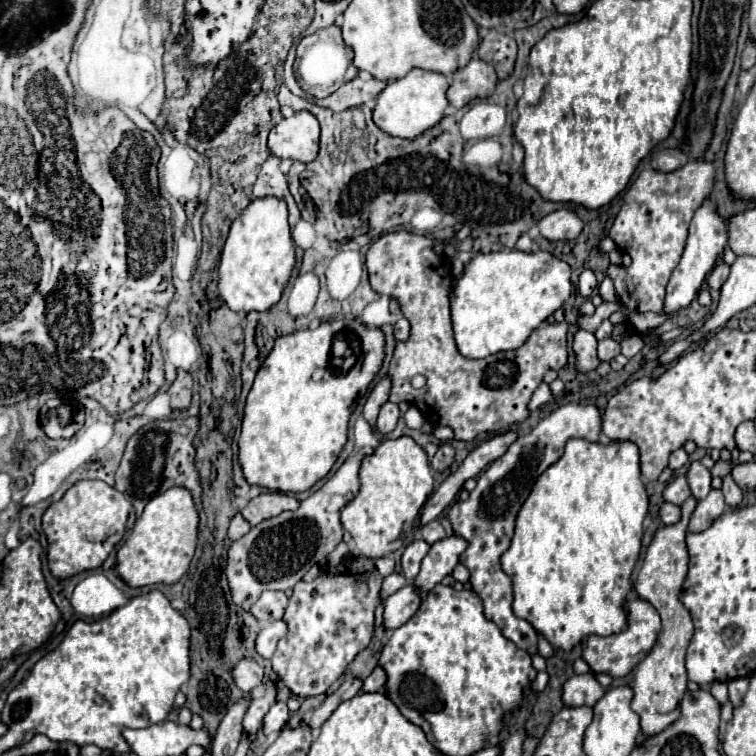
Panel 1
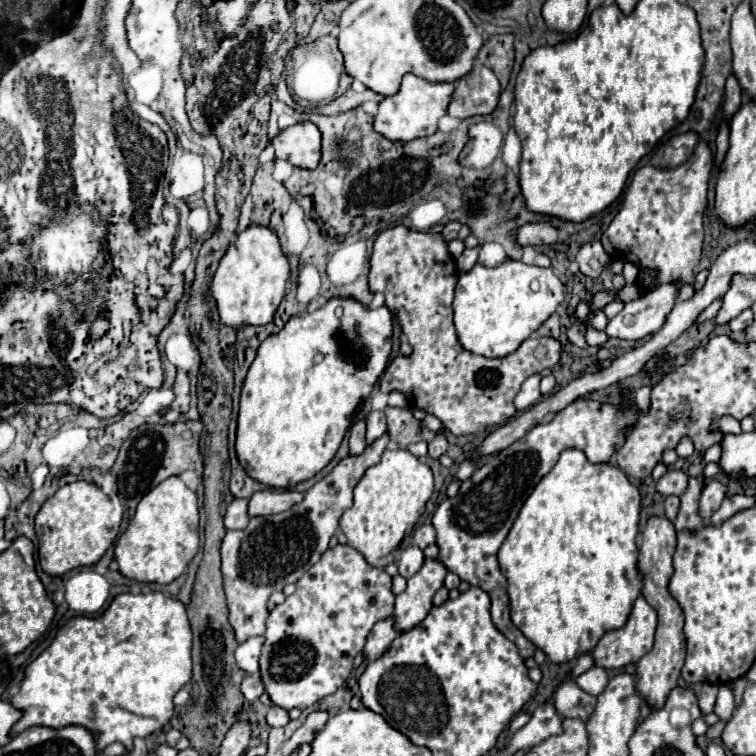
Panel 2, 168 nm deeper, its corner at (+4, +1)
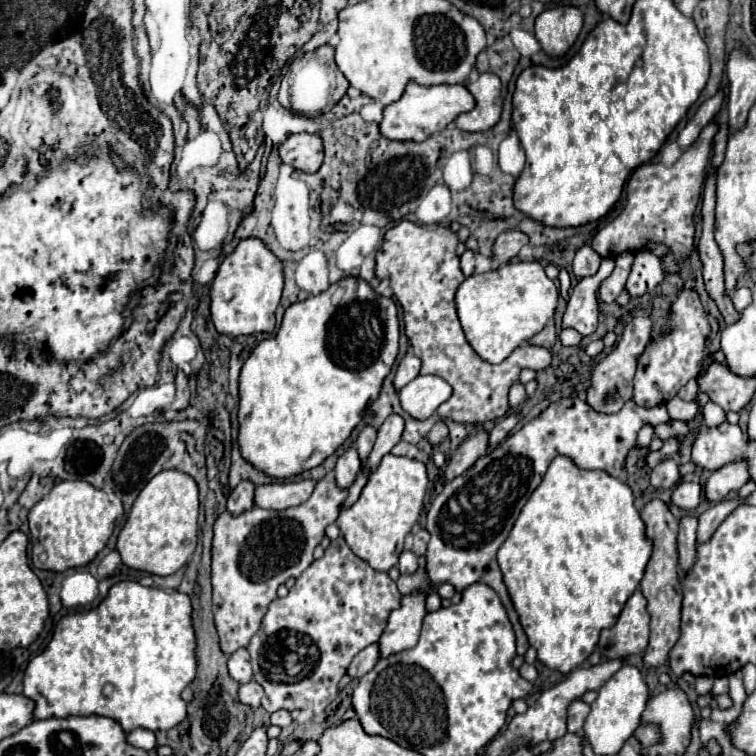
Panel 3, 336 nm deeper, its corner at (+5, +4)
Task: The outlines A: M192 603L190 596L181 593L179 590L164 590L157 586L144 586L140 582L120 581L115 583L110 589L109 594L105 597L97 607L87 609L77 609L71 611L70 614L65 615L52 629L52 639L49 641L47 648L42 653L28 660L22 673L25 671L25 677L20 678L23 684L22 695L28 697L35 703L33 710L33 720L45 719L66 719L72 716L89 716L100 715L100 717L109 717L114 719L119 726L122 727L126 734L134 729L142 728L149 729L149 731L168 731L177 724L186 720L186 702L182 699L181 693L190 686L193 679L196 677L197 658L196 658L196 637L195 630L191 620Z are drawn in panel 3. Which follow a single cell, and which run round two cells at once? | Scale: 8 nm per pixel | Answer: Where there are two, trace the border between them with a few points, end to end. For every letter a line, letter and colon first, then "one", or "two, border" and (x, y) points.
A: one

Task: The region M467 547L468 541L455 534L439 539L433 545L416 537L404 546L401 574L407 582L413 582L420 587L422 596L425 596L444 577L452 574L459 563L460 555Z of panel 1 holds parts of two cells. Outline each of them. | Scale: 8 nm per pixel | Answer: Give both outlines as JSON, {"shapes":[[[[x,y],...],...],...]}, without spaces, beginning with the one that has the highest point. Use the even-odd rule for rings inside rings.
{"shapes":[[[[455,534],[439,539],[430,546],[428,554],[422,559],[418,576],[413,582],[422,590],[422,596],[441,583],[444,577],[452,574],[454,567],[459,563],[460,555],[467,547],[468,541]]],[[[419,537],[404,546],[403,555],[401,555],[401,574],[407,579],[407,582],[414,582],[414,579],[418,576],[422,559],[428,554],[430,546],[429,543]]]]}

